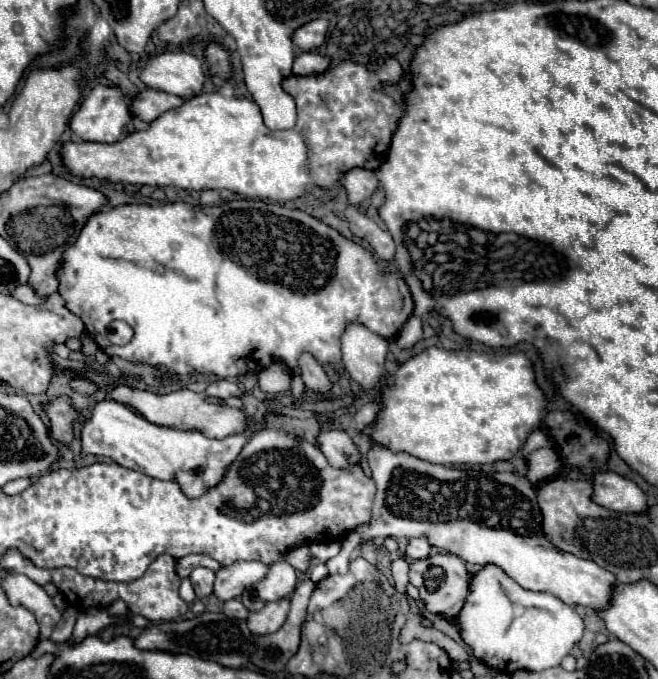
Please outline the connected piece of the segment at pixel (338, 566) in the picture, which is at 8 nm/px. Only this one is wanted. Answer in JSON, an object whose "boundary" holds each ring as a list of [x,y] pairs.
{"boundary":[[[341,550],[335,558],[327,560],[325,564],[327,564],[327,568],[329,568],[329,574],[345,574],[347,568],[349,568],[349,552]]]}

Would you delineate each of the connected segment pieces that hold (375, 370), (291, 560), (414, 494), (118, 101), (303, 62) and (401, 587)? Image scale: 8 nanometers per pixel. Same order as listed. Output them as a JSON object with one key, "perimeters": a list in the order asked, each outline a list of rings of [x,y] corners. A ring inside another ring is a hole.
{"perimeters":[[[[347,322],[341,336],[343,366],[361,388],[379,384],[387,356],[387,340],[359,322]]],[[[305,544],[293,548],[293,550],[289,550],[289,552],[285,554],[285,562],[287,562],[287,564],[293,564],[293,566],[299,568],[299,570],[307,570],[309,558],[311,558],[311,552],[309,552],[309,548],[307,548]]],[[[373,444],[371,452],[367,454],[367,462],[371,466],[371,476],[377,484],[373,514],[367,524],[361,524],[349,532],[357,532],[369,540],[387,536],[427,538],[433,548],[451,552],[467,562],[479,566],[487,562],[497,564],[507,576],[511,576],[525,590],[549,592],[569,606],[587,606],[597,612],[611,606],[611,596],[617,578],[609,570],[597,566],[595,562],[561,552],[549,540],[545,540],[541,532],[541,512],[537,508],[535,488],[529,480],[525,480],[517,472],[481,472],[481,470],[467,472],[453,466],[437,466],[409,454],[395,454],[387,448],[381,448],[379,444]],[[479,482],[491,486],[491,490],[479,490],[477,488]]],[[[97,84],[79,104],[77,112],[71,116],[69,120],[69,128],[71,132],[79,138],[79,140],[87,140],[87,142],[117,142],[123,136],[123,126],[131,122],[129,116],[129,108],[125,102],[125,94],[121,92],[119,86],[103,86]]],[[[301,52],[295,62],[295,74],[297,76],[313,76],[325,72],[329,66],[329,58],[317,54],[317,52]]],[[[405,558],[393,560],[393,564],[391,564],[391,574],[393,574],[393,580],[395,580],[395,590],[401,592],[401,594],[405,594],[405,586],[409,584],[407,572],[409,572],[409,564],[407,564]]]]}

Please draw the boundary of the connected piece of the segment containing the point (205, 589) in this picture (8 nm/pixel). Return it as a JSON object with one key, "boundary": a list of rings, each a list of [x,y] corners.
{"boundary":[[[195,568],[191,572],[191,584],[195,588],[195,594],[197,598],[207,598],[213,594],[213,582],[215,582],[215,572],[209,570],[209,568]]]}

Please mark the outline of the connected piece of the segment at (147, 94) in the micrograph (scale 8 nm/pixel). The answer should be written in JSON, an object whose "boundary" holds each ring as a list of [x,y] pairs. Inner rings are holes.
{"boundary":[[[145,88],[141,90],[135,100],[131,102],[131,114],[137,116],[139,120],[143,120],[145,124],[149,124],[151,120],[155,120],[159,114],[163,114],[169,108],[177,108],[181,106],[183,100],[179,96],[167,94],[167,92],[159,92],[159,90],[151,90]]]}

